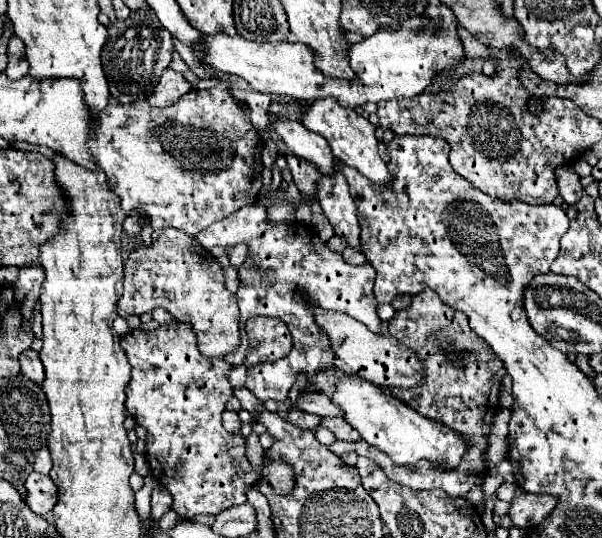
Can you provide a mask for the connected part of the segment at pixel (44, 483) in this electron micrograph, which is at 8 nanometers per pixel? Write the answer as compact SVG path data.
M33 471L25 479L25 487L27 487L25 501L27 501L29 509L41 517L47 517L51 513L53 505L57 503L57 485L53 483L53 479Z

